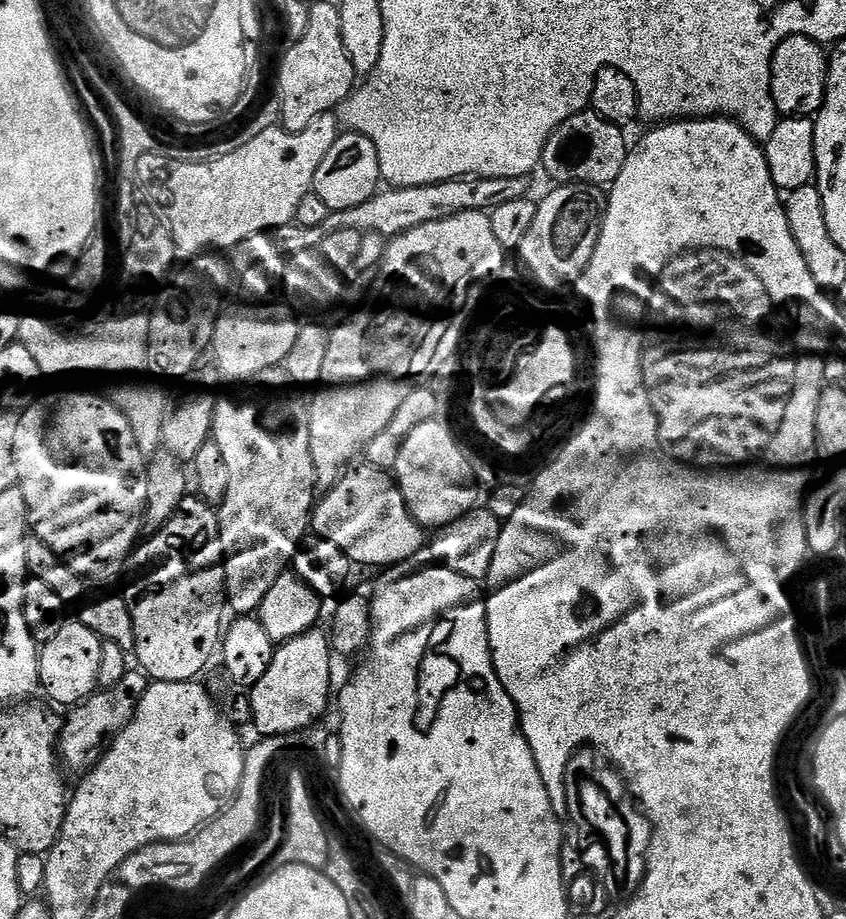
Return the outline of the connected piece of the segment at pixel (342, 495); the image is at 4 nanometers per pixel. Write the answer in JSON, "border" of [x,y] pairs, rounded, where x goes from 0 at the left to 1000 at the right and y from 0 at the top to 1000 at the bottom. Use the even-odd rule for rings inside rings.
{"border":[[[429,503],[413,508],[377,541],[366,570],[377,587],[395,590],[395,594],[400,594],[400,598],[408,601],[413,609],[423,616],[461,616],[480,612],[494,604],[500,594],[502,597],[506,590],[502,576],[485,560],[467,519],[455,510],[437,508]]]}

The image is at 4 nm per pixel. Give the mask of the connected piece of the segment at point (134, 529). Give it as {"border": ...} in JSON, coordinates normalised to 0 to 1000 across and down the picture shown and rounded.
{"border":[[[85,427],[67,440],[51,435],[34,440],[22,449],[15,477],[17,507],[24,536],[33,552],[37,582],[59,594],[59,598],[64,598],[64,603],[87,620],[87,625],[100,629],[132,627],[145,614],[152,613],[167,587],[165,575],[171,573],[175,523],[171,493],[167,492],[158,477],[154,459],[131,434]]]}

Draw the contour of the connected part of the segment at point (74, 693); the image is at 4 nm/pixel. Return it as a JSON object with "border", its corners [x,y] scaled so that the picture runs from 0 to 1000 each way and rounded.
{"border":[[[92,672],[77,674],[71,680],[69,690],[64,690],[59,699],[46,702],[46,707],[47,746],[51,756],[57,756],[56,761],[63,767],[89,768],[115,752],[121,740],[118,726],[123,715],[123,697],[116,690],[111,690],[111,686],[106,686],[106,681],[102,681]]]}

